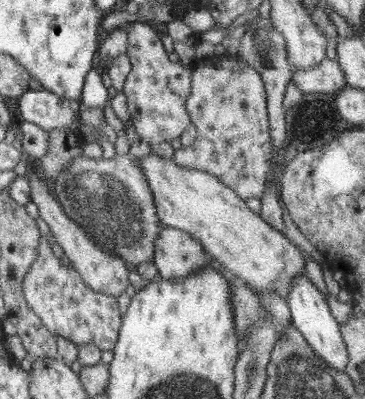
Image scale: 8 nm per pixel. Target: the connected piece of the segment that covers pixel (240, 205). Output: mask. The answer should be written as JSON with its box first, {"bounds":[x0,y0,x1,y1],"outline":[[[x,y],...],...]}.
{"bounds":[136,152,306,302],"outline":[[[152,152],[148,153],[147,155],[144,155],[140,160],[136,160],[136,161],[138,161],[139,166],[141,166],[141,169],[144,170],[146,177],[148,177],[149,185],[152,187],[152,191],[153,191],[153,198],[155,201],[155,205],[157,207],[157,214],[158,217],[160,217],[160,221],[162,222],[162,224],[177,228],[178,230],[185,231],[188,235],[192,235],[194,239],[197,239],[202,244],[202,247],[205,248],[206,252],[209,252],[209,255],[212,256],[216,264],[219,264],[224,270],[232,273],[232,275],[235,275],[236,277],[245,280],[246,283],[252,286],[251,288],[254,288],[254,290],[256,290],[255,292],[257,294],[268,294],[268,292],[276,292],[276,294],[280,294],[280,296],[282,296],[282,300],[286,300],[286,302],[288,302],[288,297],[290,296],[291,293],[290,290],[292,290],[292,284],[294,283],[294,280],[298,278],[298,276],[304,276],[304,275],[300,275],[300,272],[304,272],[304,266],[306,266],[306,264],[304,264],[304,258],[302,258],[302,252],[300,252],[300,250],[298,250],[298,248],[296,248],[296,246],[294,246],[294,244],[292,244],[290,240],[286,240],[286,238],[284,238],[284,236],[282,236],[282,234],[278,232],[277,227],[274,227],[271,223],[266,222],[265,219],[262,218],[260,214],[256,214],[256,212],[252,211],[248,206],[246,206],[246,204],[244,204],[244,199],[240,200],[240,196],[232,189],[232,187],[226,186],[221,179],[219,179],[217,176],[214,176],[213,174],[210,174],[209,172],[198,170],[195,168],[186,168],[186,167],[178,166],[176,165],[176,161],[173,159],[173,157],[162,158]]]}

